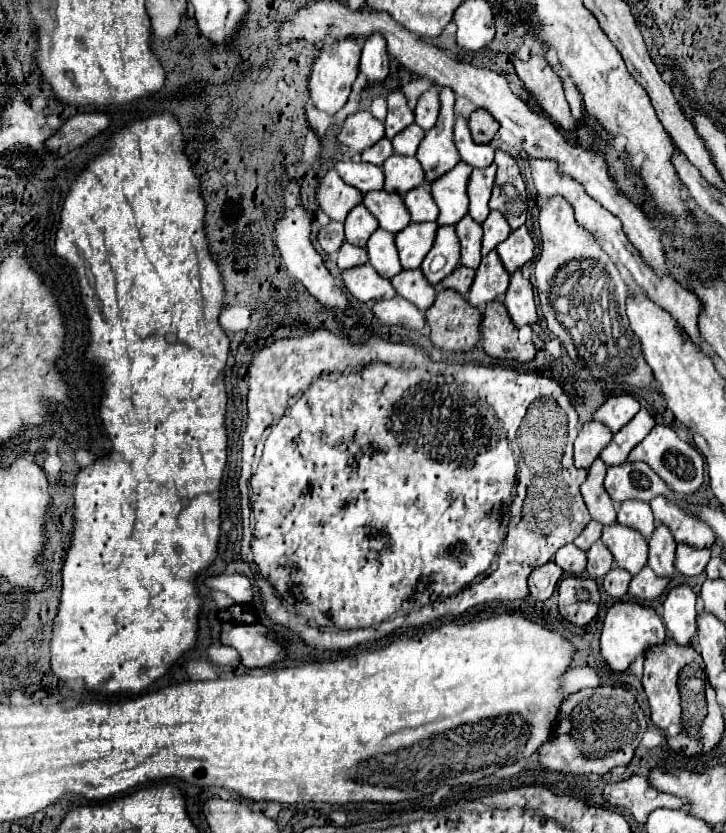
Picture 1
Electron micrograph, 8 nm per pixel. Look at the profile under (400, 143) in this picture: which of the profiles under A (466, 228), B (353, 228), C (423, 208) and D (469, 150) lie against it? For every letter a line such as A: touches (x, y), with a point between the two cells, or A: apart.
A: apart
B: apart
C: apart
D: apart

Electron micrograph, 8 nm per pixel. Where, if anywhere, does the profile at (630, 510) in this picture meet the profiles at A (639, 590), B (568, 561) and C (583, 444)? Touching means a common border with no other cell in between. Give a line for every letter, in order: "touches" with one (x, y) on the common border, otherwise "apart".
A: apart
B: apart
C: apart

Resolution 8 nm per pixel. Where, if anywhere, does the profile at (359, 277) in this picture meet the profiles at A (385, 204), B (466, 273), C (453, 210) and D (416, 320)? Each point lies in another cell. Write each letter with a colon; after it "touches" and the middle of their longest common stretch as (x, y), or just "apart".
A: apart
B: apart
C: apart
D: touches (384, 299)

